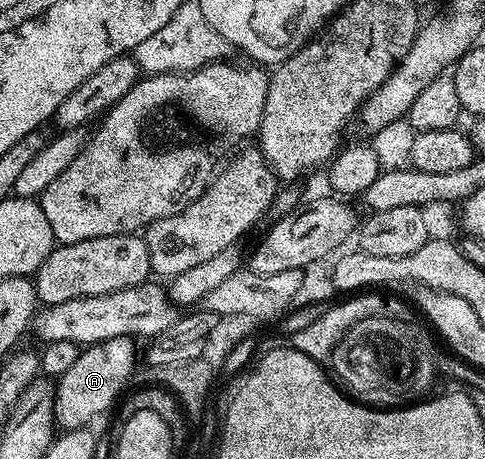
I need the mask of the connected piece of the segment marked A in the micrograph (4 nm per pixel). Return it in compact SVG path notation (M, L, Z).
M116 337L107 339L102 345L82 348L79 359L75 359L75 367L64 373L55 385L53 415L62 430L86 428L93 423L89 421L118 404L121 388L134 376L137 357L139 361L139 353L133 350L133 345L132 337Z

